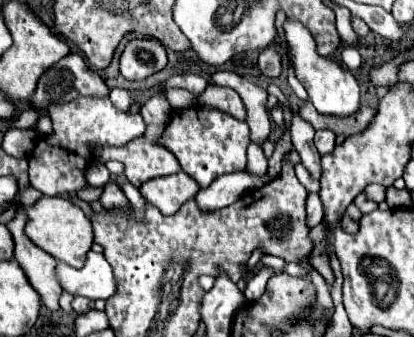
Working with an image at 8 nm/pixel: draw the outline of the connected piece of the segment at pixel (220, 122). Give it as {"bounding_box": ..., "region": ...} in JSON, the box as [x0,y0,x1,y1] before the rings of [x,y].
{"bounding_box":[157,102,249,188],"region":[[[195,102],[185,110],[173,110],[169,122],[157,140],[157,144],[165,144],[167,150],[179,160],[183,172],[187,172],[201,188],[207,188],[215,178],[231,172],[245,170],[247,166],[247,146],[249,146],[249,128],[245,120],[237,120],[221,110],[201,106]]]}

